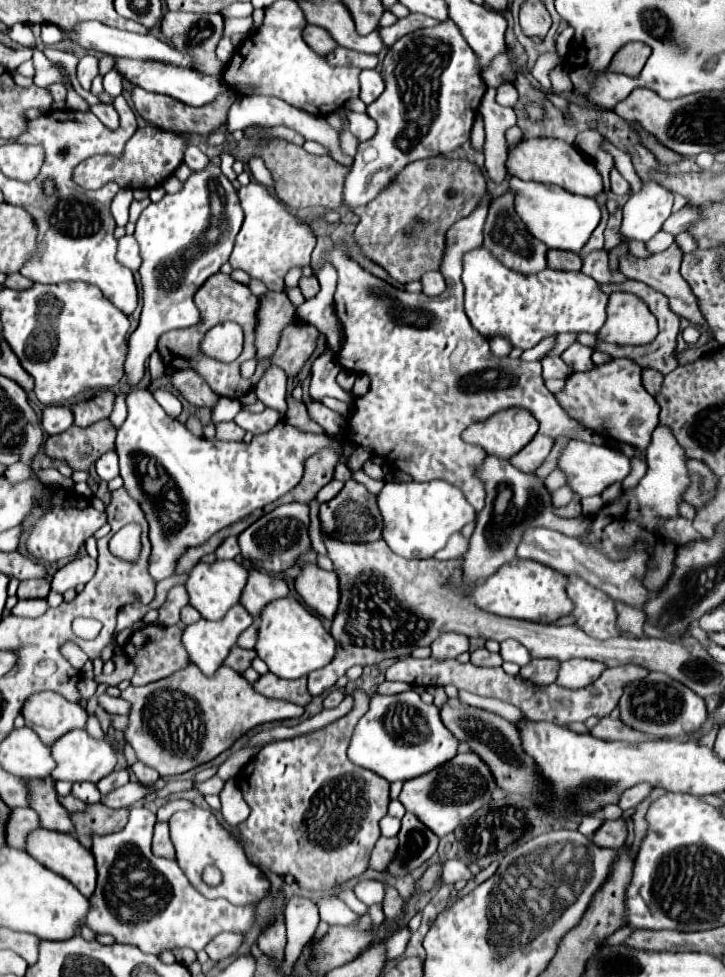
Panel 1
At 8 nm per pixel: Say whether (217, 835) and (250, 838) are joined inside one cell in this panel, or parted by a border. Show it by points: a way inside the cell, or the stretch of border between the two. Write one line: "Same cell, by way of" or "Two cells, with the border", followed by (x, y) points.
Two cells, with the border (234, 832), (234, 835), (241, 841), (249, 860), (253, 864), (260, 866), (264, 871)

